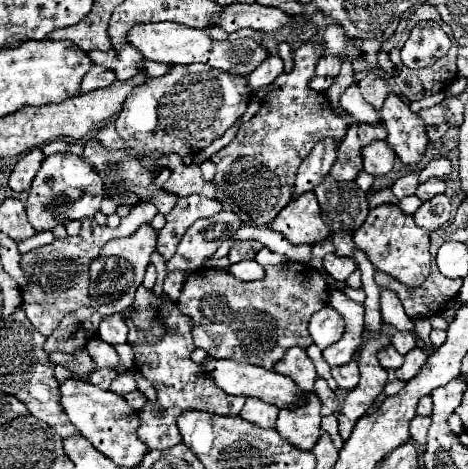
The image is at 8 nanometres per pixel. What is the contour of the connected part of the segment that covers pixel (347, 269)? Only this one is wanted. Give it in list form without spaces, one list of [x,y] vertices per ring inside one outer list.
[[[327,254],[323,258],[323,266],[337,282],[345,282],[347,276],[357,268],[353,258],[343,258],[343,256],[337,256],[337,254]]]

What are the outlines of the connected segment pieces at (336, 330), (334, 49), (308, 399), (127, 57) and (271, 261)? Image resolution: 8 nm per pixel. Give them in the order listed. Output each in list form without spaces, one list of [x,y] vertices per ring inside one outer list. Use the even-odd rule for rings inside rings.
[[[325,304],[317,314],[313,314],[309,322],[309,334],[313,336],[315,344],[325,350],[327,346],[335,344],[345,332],[343,316],[329,304]]]
[[[329,24],[323,32],[323,38],[325,38],[327,52],[331,52],[331,54],[343,54],[345,52],[347,36],[339,24]]]
[[[313,390],[301,392],[299,396],[305,400],[299,406],[299,414],[279,414],[275,428],[293,446],[301,450],[311,450],[321,436],[321,428],[319,428],[321,402]]]
[[[125,46],[123,50],[107,50],[107,52],[89,52],[89,58],[97,66],[111,68],[117,76],[117,80],[129,80],[137,74],[137,62],[141,62],[141,54],[137,54],[135,48]]]
[[[263,247],[255,256],[255,260],[261,265],[276,265],[287,262],[286,256],[271,252],[267,247]]]

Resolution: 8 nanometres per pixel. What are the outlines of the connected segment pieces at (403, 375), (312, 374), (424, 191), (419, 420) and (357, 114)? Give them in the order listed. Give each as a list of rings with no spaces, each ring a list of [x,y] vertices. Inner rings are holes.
[[[413,348],[409,354],[405,354],[403,366],[397,368],[397,378],[403,382],[409,382],[413,376],[417,376],[417,372],[425,364],[425,360],[427,360],[427,354],[421,348]]]
[[[289,348],[285,352],[285,358],[275,362],[275,372],[289,376],[301,390],[311,390],[317,378],[315,366],[305,348]]]
[[[431,178],[429,182],[419,184],[419,188],[417,188],[417,196],[423,202],[427,202],[427,200],[431,200],[431,198],[443,194],[443,192],[445,192],[445,182],[443,180],[437,180],[437,178]]]
[[[415,416],[415,418],[411,420],[409,434],[411,434],[413,444],[417,444],[417,446],[425,446],[425,438],[427,438],[427,430],[429,430],[429,426],[431,426],[431,418]]]
[[[351,84],[339,98],[339,104],[345,112],[349,112],[357,120],[369,120],[371,124],[377,124],[377,110],[369,106],[369,102],[361,96],[357,84]]]

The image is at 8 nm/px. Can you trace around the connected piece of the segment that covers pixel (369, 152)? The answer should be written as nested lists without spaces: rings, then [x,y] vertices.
[[[373,140],[363,146],[363,170],[375,176],[383,176],[393,168],[395,154],[385,140]]]

